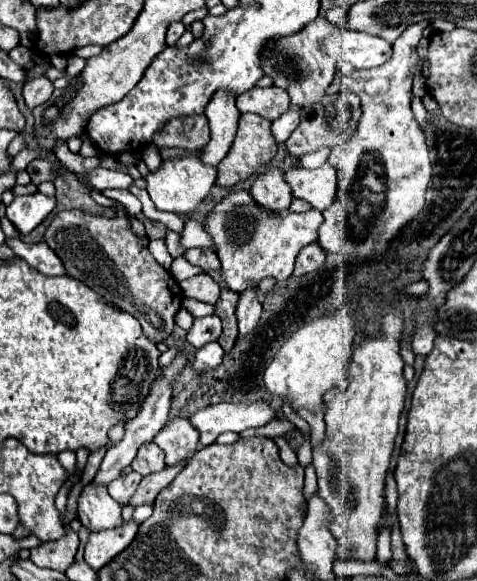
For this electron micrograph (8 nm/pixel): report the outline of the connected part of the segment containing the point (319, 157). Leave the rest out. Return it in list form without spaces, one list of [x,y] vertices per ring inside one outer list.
[[[318,149],[318,151],[314,151],[314,153],[308,153],[306,155],[306,161],[304,161],[304,157],[300,159],[300,163],[302,163],[302,167],[306,167],[306,169],[314,169],[314,167],[320,167],[324,161],[326,161],[326,155],[330,153],[330,149]]]

